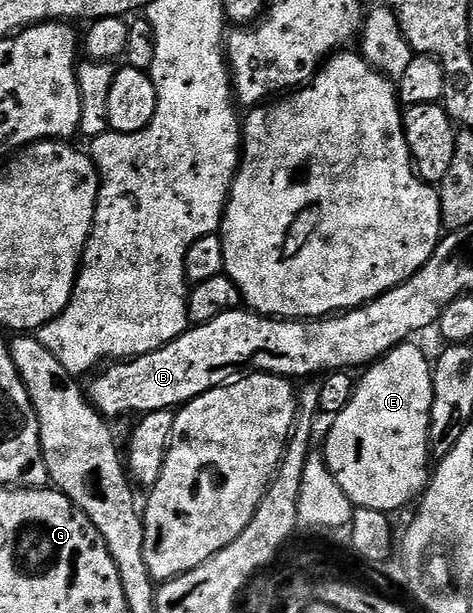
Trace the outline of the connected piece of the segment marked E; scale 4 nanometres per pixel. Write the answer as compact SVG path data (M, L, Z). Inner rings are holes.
M404 342L398 344L392 352L388 352L386 356L375 361L362 373L363 377L358 377L355 390L351 394L351 400L341 409L334 417L335 420L331 424L331 429L327 432L327 445L321 448L321 451L327 461L329 470L333 474L333 478L337 478L337 482L341 486L341 490L345 490L345 494L351 499L355 508L372 508L373 510L381 510L388 514L395 514L398 508L403 508L406 504L414 505L416 501L422 497L429 483L429 467L427 468L427 460L432 459L431 443L429 442L429 430L431 429L431 407L433 406L433 382L431 381L431 373L433 371L432 361L427 361L427 356L421 349L415 345L415 342Z

